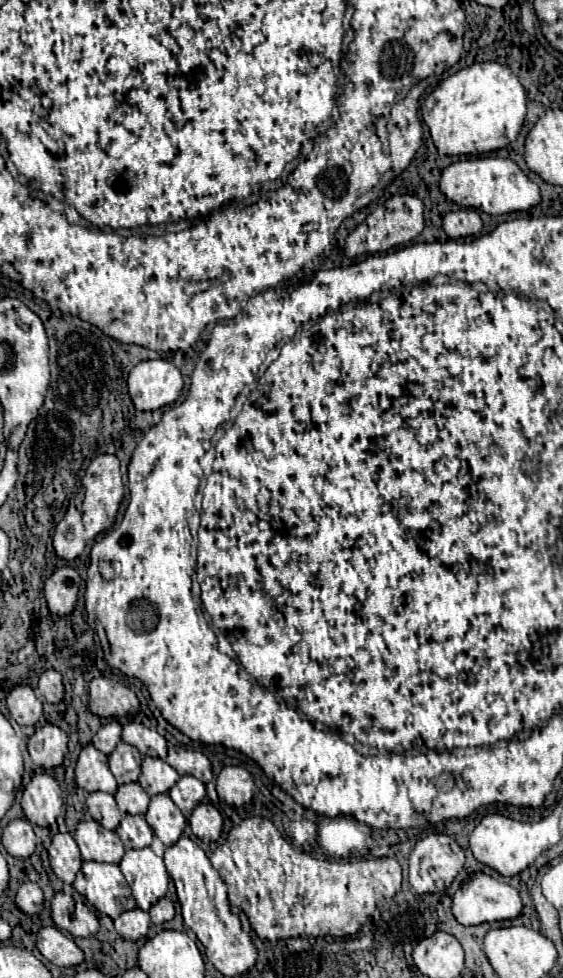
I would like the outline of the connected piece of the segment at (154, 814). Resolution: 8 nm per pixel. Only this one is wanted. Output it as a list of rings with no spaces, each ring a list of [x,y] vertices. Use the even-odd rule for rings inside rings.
[[[156,794],[150,798],[146,822],[164,842],[164,846],[172,846],[186,828],[186,818],[182,816],[180,808],[174,808],[174,802],[168,794]]]

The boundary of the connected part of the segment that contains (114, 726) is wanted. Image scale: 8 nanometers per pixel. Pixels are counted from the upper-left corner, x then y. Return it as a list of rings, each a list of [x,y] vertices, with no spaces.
[[[112,720],[112,722],[104,724],[104,726],[94,734],[92,744],[94,744],[100,752],[110,754],[110,752],[116,748],[116,744],[120,742],[120,734],[122,734],[122,726],[120,726],[116,720]]]

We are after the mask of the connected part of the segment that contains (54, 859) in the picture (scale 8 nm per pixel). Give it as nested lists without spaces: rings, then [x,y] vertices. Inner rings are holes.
[[[58,832],[52,838],[52,844],[48,848],[48,860],[50,860],[54,874],[66,884],[74,882],[74,878],[82,866],[78,844],[74,842],[74,838],[68,832],[66,834]]]

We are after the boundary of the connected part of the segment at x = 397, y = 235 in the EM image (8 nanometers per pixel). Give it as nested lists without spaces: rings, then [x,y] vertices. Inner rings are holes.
[[[392,196],[384,206],[376,208],[360,226],[356,226],[344,244],[344,254],[348,258],[358,258],[362,254],[376,254],[376,252],[388,252],[390,248],[396,248],[398,244],[412,242],[424,228],[424,206],[420,198],[416,196]]]

